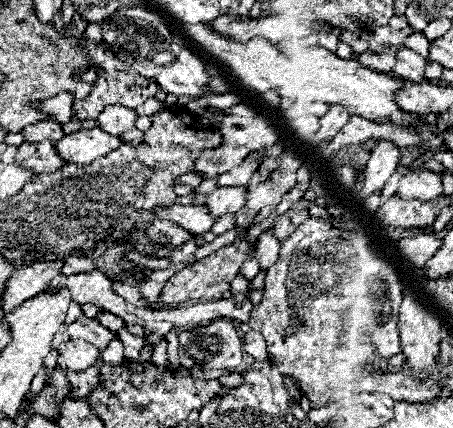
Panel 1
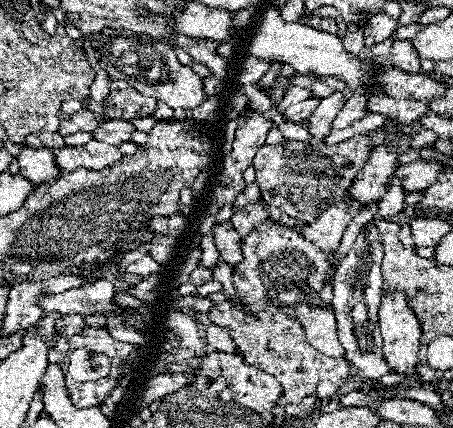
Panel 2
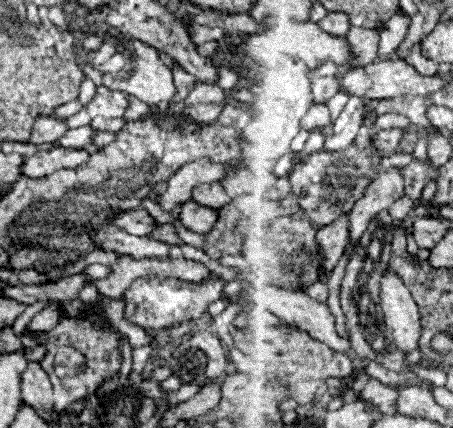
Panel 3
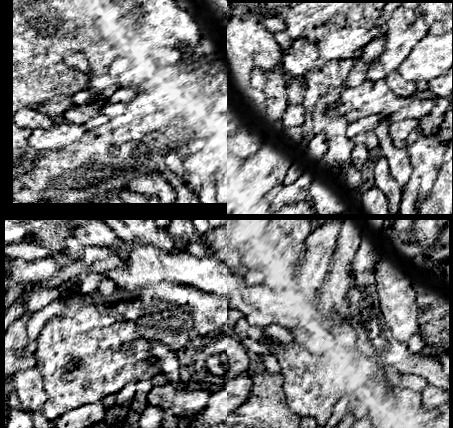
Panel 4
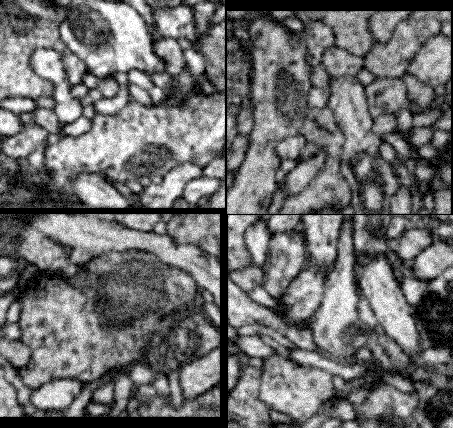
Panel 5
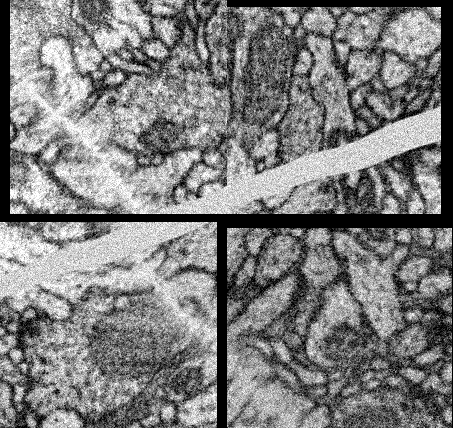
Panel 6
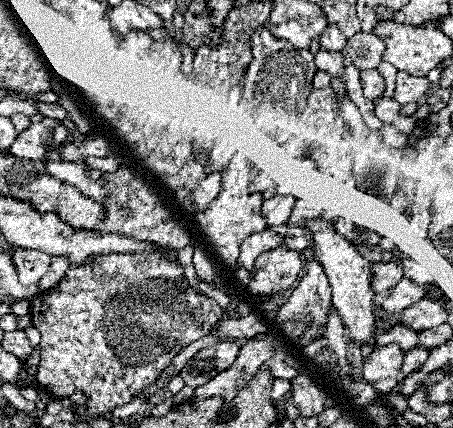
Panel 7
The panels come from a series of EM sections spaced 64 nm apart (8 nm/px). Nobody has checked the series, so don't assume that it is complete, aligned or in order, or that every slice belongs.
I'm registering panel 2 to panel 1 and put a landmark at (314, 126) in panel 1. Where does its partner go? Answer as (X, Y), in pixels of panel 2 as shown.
(320, 102)

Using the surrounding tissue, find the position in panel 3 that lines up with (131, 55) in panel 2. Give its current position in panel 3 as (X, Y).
(112, 52)

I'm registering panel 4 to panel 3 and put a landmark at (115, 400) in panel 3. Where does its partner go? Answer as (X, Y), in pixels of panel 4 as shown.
(120, 407)

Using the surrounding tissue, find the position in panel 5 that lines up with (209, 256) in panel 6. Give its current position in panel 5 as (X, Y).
(211, 242)

